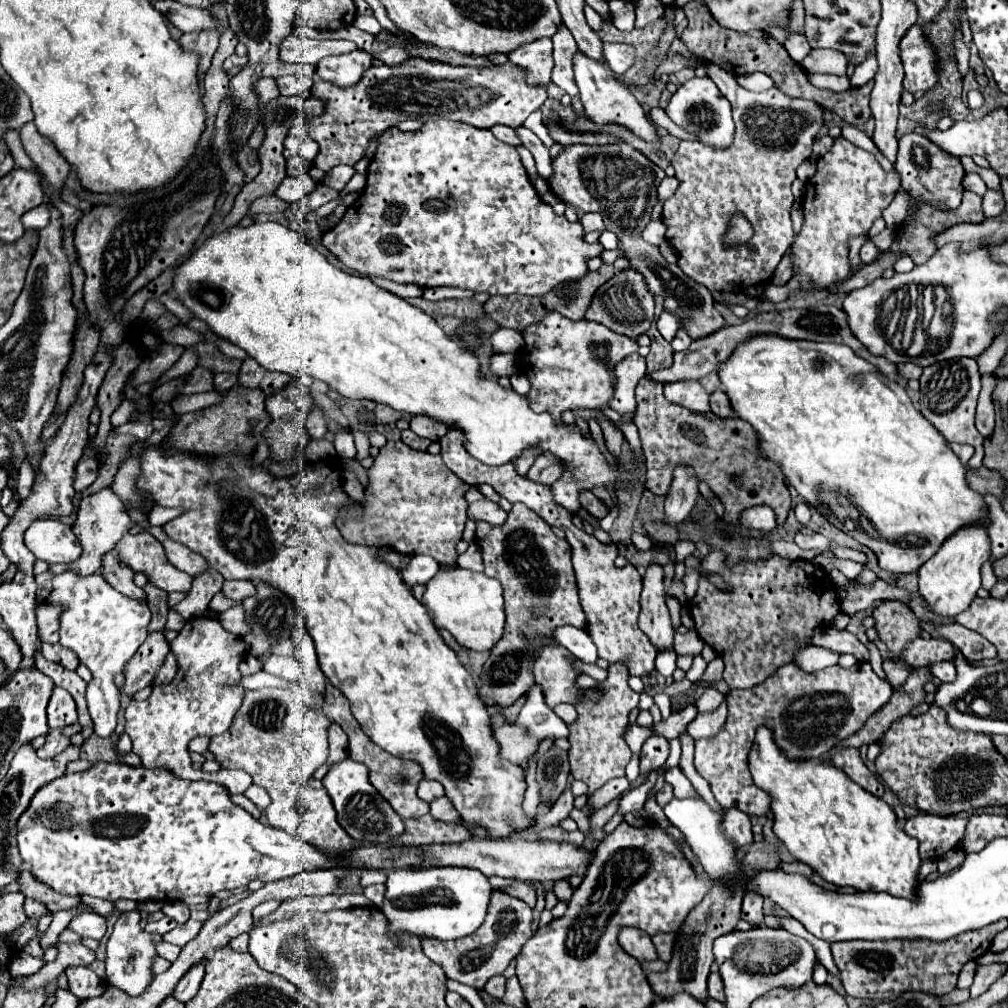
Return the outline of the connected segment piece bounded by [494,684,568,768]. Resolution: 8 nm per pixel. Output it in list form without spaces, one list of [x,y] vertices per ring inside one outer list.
[[[538,684],[530,686],[530,690],[526,694],[526,702],[524,702],[516,722],[512,722],[512,724],[504,722],[502,726],[494,728],[494,738],[496,738],[496,742],[500,746],[500,756],[504,760],[514,762],[514,764],[524,766],[524,768],[528,764],[528,758],[532,758],[536,754],[536,750],[538,750],[542,740],[546,740],[546,738],[566,738],[566,736],[568,736],[568,728],[566,728],[564,720],[558,718],[552,712],[552,708],[546,706],[544,694],[542,694],[542,686],[538,686]]]

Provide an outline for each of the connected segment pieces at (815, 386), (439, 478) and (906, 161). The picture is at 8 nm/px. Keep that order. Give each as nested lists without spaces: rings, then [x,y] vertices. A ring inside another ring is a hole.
[[[756,334],[756,336],[746,338],[744,342],[740,342],[734,348],[734,352],[730,354],[730,360],[722,362],[722,366],[718,368],[718,376],[720,376],[720,382],[724,386],[724,392],[730,398],[734,414],[754,428],[754,432],[758,436],[758,454],[762,454],[762,458],[768,458],[770,462],[778,464],[782,474],[784,474],[784,480],[792,488],[796,488],[796,492],[808,504],[820,506],[816,490],[820,490],[820,488],[836,490],[836,492],[846,494],[858,506],[860,514],[864,514],[872,522],[872,526],[876,528],[880,538],[870,538],[870,536],[862,538],[860,536],[860,542],[876,552],[880,568],[884,568],[888,572],[894,572],[894,574],[916,572],[930,556],[934,556],[934,552],[940,548],[940,544],[950,534],[954,534],[958,528],[962,528],[966,524],[972,524],[976,520],[988,518],[988,506],[986,506],[984,498],[966,484],[962,462],[946,446],[946,440],[942,438],[942,434],[926,418],[922,418],[922,414],[914,408],[906,388],[902,388],[900,384],[888,380],[880,370],[876,370],[876,366],[872,366],[870,362],[866,362],[866,360],[858,358],[856,354],[852,354],[852,350],[848,346],[842,346],[842,344],[822,344],[822,342],[818,344],[818,342],[808,342],[808,340],[788,340],[788,338],[780,338],[776,334]],[[906,536],[916,536],[916,542],[910,544],[910,546],[904,546],[900,542],[900,538],[906,538]]]
[[[388,442],[380,448],[372,468],[368,470],[370,484],[364,498],[362,520],[340,520],[342,536],[352,544],[392,546],[406,556],[428,554],[442,566],[456,566],[456,544],[462,538],[466,508],[464,492],[468,484],[446,468],[440,454],[428,454],[408,448],[404,442]]]
[[[904,134],[900,138],[900,148],[898,148],[898,160],[896,160],[896,172],[902,178],[902,188],[910,194],[910,210],[916,206],[916,202],[930,204],[938,210],[954,210],[962,204],[962,178],[964,178],[964,168],[960,164],[960,158],[940,150],[934,146],[930,140],[922,138],[922,134]]]

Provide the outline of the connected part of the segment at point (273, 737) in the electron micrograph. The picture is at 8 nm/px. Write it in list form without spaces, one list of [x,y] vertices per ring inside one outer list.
[[[284,688],[248,690],[230,728],[210,740],[210,752],[222,768],[246,770],[254,784],[268,790],[272,804],[266,808],[268,824],[286,832],[296,832],[300,814],[296,810],[298,794],[312,778],[314,770],[328,760],[328,726],[332,722],[292,698]]]

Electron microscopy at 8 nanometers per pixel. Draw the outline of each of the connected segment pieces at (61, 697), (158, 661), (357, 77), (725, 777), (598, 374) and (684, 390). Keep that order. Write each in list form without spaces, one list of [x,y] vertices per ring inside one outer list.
[[[60,686],[54,688],[52,698],[48,702],[48,726],[50,728],[64,728],[78,720],[74,698]]]
[[[164,630],[150,632],[144,644],[138,648],[130,664],[126,666],[126,694],[136,694],[144,686],[150,686],[156,678],[158,668],[164,664],[166,656],[170,654],[170,642],[164,636]]]
[[[354,50],[342,56],[328,56],[316,64],[316,76],[320,80],[332,82],[342,88],[354,86],[362,80],[364,72],[372,66],[372,60],[374,58],[362,50]]]
[[[790,662],[754,688],[728,692],[726,726],[714,738],[696,740],[694,766],[708,780],[716,800],[726,810],[736,806],[746,814],[762,816],[770,810],[770,796],[752,782],[746,764],[758,726],[770,726],[774,730],[774,738],[788,758],[820,758],[838,742],[860,730],[864,722],[890,700],[892,692],[894,688],[890,682],[878,678],[868,662],[858,662],[852,668],[836,664],[818,672],[804,672]]]
[[[546,312],[546,316],[528,326],[522,336],[524,350],[518,356],[518,366],[532,384],[526,398],[530,398],[534,410],[548,412],[554,422],[562,422],[566,410],[588,408],[602,412],[602,408],[608,408],[616,386],[614,366],[638,350],[632,338],[614,334],[598,322],[570,320],[558,312]]]
[[[696,380],[670,382],[664,386],[664,396],[672,404],[680,404],[692,412],[710,412],[708,392]]]

